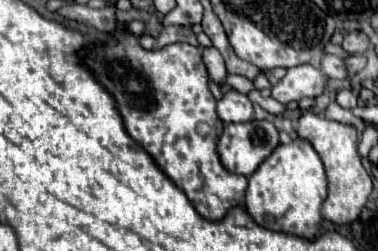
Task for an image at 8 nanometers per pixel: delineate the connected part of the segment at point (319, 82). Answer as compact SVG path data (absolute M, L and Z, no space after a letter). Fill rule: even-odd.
M299 65L287 69L287 75L271 89L271 97L289 103L289 101L299 101L303 97L317 99L323 89L327 87L327 77L319 71L315 65Z

